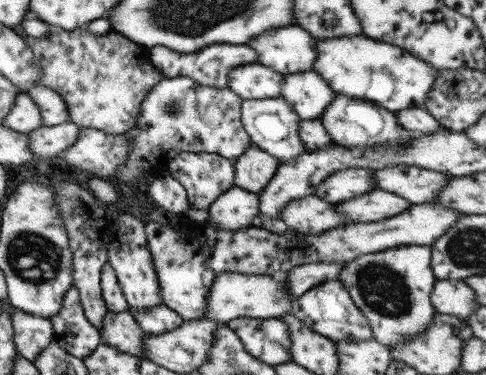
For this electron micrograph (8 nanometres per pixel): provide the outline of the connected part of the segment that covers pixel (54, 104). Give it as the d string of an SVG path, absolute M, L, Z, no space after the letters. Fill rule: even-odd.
M37 85L29 87L26 94L37 107L42 126L55 126L68 120L65 103L54 90Z

